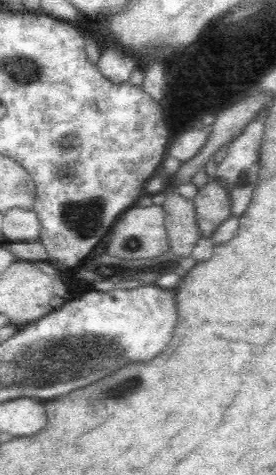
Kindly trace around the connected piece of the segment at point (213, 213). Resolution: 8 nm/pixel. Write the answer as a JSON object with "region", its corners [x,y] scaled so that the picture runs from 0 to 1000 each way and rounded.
{"region":[[[790,375],[754,377],[696,421],[725,499],[764,499],[772,486],[837,455],[826,396]]]}

